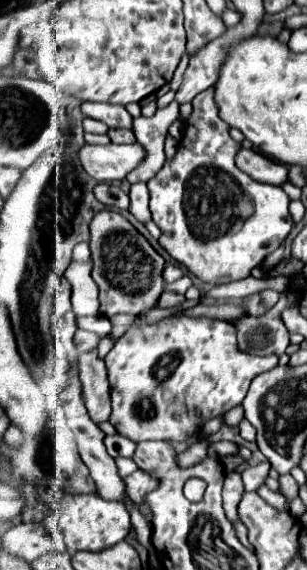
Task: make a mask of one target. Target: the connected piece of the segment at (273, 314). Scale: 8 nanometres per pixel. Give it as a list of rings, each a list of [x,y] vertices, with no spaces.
[[[286,295],[262,317],[244,317],[236,321],[238,345],[242,351],[252,355],[282,355],[290,345],[290,333],[286,331],[280,313],[290,303]]]

